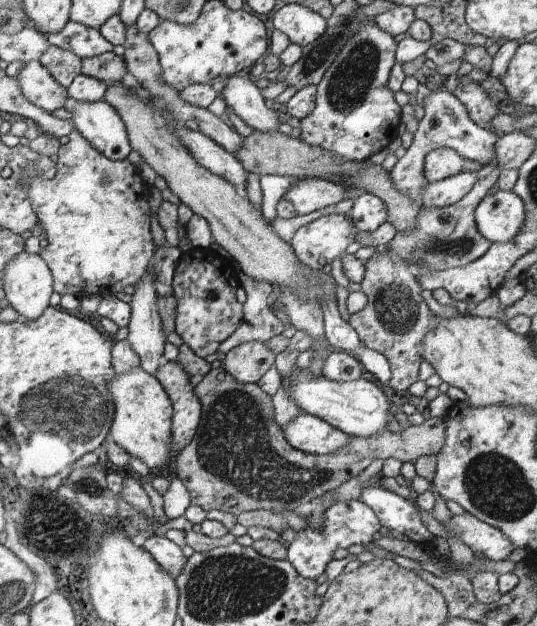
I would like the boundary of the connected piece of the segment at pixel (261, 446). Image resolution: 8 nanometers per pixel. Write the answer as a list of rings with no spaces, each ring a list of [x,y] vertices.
[[[221,366],[204,376],[196,385],[195,395],[202,405],[202,425],[195,439],[184,449],[178,451],[173,460],[177,477],[183,481],[191,504],[202,507],[205,512],[220,510],[238,516],[251,510],[272,510],[276,512],[300,511],[310,505],[314,498],[335,490],[353,477],[359,476],[375,460],[398,459],[402,462],[414,462],[422,456],[438,455],[446,441],[445,418],[430,417],[420,425],[403,428],[402,433],[382,431],[372,437],[352,437],[348,447],[338,449],[332,455],[314,455],[291,447],[283,438],[283,431],[274,419],[272,397],[264,393],[257,384],[244,384],[228,375]]]

